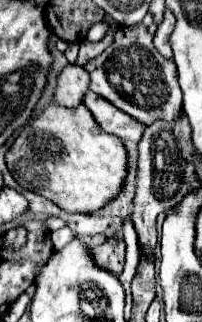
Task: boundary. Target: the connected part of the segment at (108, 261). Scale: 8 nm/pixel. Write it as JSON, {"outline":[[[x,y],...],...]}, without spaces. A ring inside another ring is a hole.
{"outline":[[[110,237],[104,243],[100,243],[98,247],[90,249],[90,253],[92,253],[94,263],[100,269],[106,269],[114,275],[122,273],[122,267],[124,267],[124,241],[122,239]]]}

